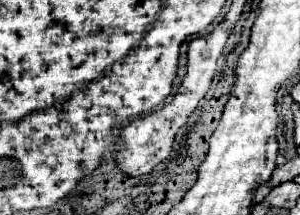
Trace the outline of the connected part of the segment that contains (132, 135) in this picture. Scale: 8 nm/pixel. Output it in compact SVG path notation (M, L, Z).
M207 36L197 38L189 44L189 52L187 52L187 76L181 82L179 92L173 96L173 100L163 106L161 110L143 116L143 118L135 118L131 120L123 130L123 146L117 152L117 162L121 166L121 170L129 176L141 176L141 174L149 174L159 162L163 162L173 148L173 140L175 134L179 132L179 128L187 122L187 118L193 114L193 110L197 108L199 100L209 92L209 86L213 82L215 76L215 68L217 68L217 58L221 52L213 52L211 48L211 40L207 40Z

